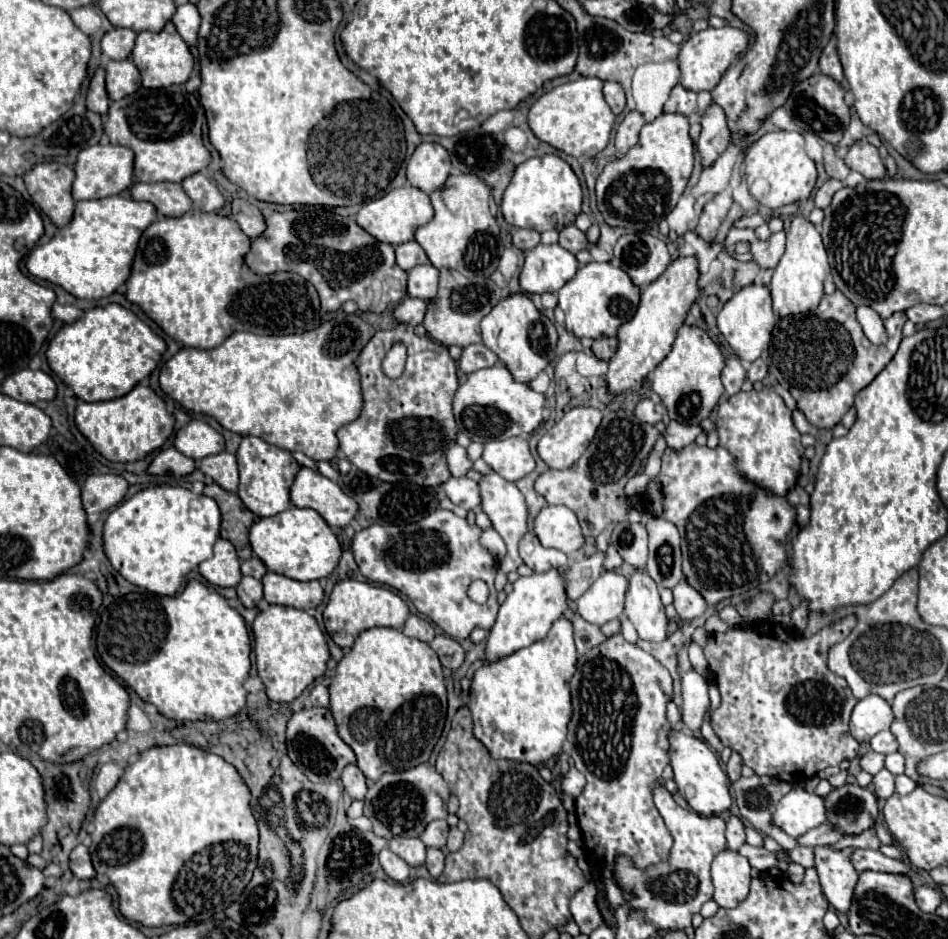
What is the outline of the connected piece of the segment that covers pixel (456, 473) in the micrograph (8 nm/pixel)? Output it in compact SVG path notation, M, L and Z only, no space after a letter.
M452 445L448 449L448 469L452 477L464 477L472 469L472 461L466 455L466 449L460 445Z

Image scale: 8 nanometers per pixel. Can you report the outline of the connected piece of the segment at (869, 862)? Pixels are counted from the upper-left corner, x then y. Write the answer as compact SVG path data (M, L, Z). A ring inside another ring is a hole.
M856 849L852 855L852 863L858 871L882 871L882 873L902 873L912 877L914 869L910 865L906 865L900 859L890 859L884 857L880 851L864 851L864 849Z

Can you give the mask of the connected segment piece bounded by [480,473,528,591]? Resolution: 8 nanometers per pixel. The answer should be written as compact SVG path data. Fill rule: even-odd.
M492 473L486 475L480 481L480 493L482 493L482 509L484 513L490 517L494 529L502 535L504 543L506 543L506 557L500 561L500 569L498 569L498 577L496 577L496 589L502 591L502 587L506 585L506 577L510 571L516 571L522 565L522 559L518 555L518 541L524 537L524 533L528 531L528 505L524 501L524 495L520 493L520 489L516 487L516 483L510 483L506 479L502 479L500 475Z

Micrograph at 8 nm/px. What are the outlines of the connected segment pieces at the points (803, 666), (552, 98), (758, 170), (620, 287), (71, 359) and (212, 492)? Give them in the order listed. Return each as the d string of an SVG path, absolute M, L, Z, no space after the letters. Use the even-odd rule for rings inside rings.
M848 615L826 629L820 629L814 637L800 637L778 623L740 625L708 637L704 655L722 695L720 707L712 713L712 729L726 747L742 755L744 765L754 769L756 775L770 775L786 783L802 783L818 771L840 765L842 761L852 761L858 755L860 743L848 733L856 697L850 693L846 679L832 673L826 665L830 645L842 641L854 625L856 617Z
M582 77L578 81L558 85L542 95L530 107L528 115L528 123L534 135L572 157L596 157L608 145L610 131L616 121L616 115L604 101L602 85L604 81L598 81L598 77Z
M774 131L752 143L744 157L744 175L750 195L770 209L808 199L816 185L816 165L804 151L804 137L796 131Z
M588 263L578 269L578 273L558 291L558 305L566 315L566 329L574 333L576 337L616 337L618 327L626 321L630 321L638 309L640 303L640 289L630 281L630 275L610 263Z
M122 305L94 307L78 321L64 325L46 351L52 371L74 389L82 401L110 401L130 393L160 363L166 341L158 337L140 317Z
M210 483L204 489L204 495L212 497L222 511L222 531L220 537L232 541L240 559L252 557L252 547L248 541L248 531L256 521L256 515L244 507L242 499L236 493L222 489L218 483Z

